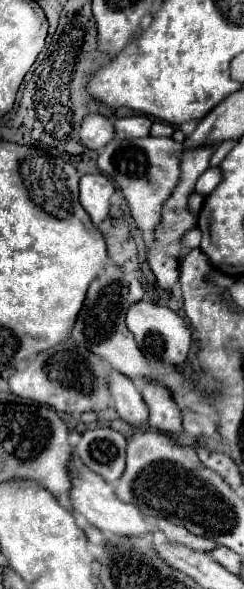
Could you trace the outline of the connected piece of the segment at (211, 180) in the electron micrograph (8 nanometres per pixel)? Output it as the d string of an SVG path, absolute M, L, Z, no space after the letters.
M207 169L199 179L197 179L197 185L195 185L195 193L201 193L201 195L209 195L217 183L221 181L221 171L219 169Z

